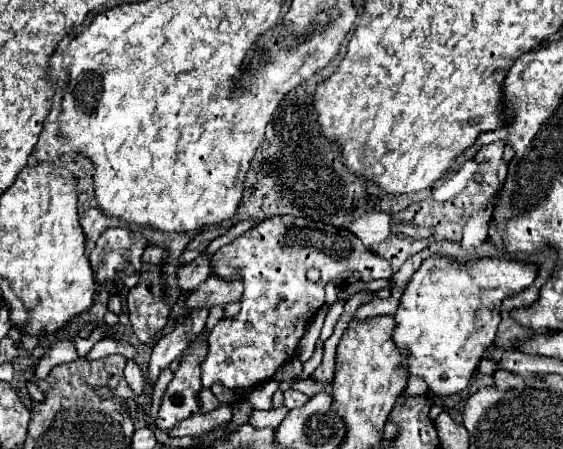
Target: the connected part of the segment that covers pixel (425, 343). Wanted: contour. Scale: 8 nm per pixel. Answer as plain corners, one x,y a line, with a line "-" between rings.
429,256
413,274
395,314
393,342
409,348
409,374
423,378
437,396
461,392
501,322
501,302
531,286
537,266
505,258
479,258
459,264
449,256

